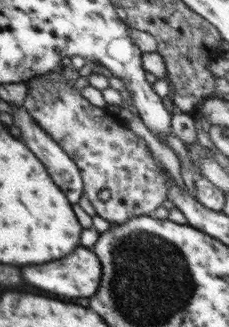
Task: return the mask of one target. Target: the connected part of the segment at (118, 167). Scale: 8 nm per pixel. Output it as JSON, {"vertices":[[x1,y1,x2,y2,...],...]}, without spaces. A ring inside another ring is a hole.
{"vertices":[[60,69,46,73,43,82,39,77,30,79,23,106,42,130,75,161,82,176,85,197,94,206,97,215,115,225,123,224,135,216,152,216,153,211,161,206,161,202,168,199,167,171,160,162,155,161,146,142,137,136,137,132,127,127,130,121,127,116,113,115,107,107,97,107,89,103,79,92,80,89,67,82,61,73],[100,190,108,190,111,197,107,201,101,201]]}

